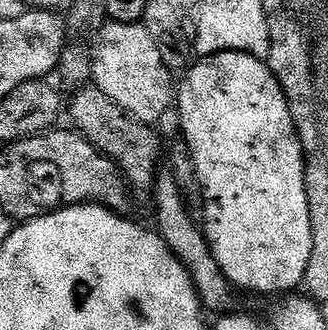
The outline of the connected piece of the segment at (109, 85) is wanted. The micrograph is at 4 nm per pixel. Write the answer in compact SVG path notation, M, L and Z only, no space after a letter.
M109 21L102 25L102 38L96 48L96 78L102 93L112 101L127 116L132 117L142 124L155 125L174 102L174 81L172 82L171 69L163 62L159 48L152 41L152 36L148 34L145 25L141 23L116 23Z

